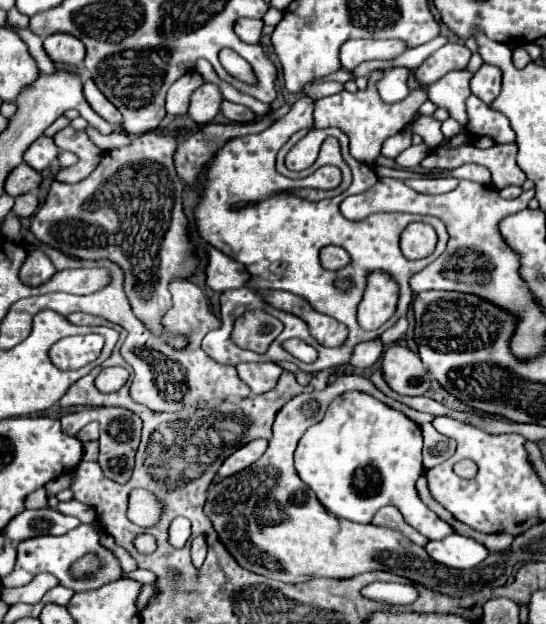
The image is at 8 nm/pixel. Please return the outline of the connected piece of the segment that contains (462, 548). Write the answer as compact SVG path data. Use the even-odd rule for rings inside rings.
M450 534L440 542L442 542L442 564L450 568L474 568L488 556L488 550L468 536Z

